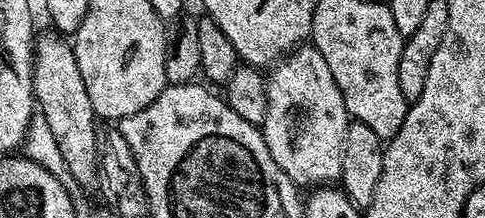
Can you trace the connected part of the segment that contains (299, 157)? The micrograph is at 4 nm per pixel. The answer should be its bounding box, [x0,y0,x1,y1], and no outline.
[260,44,350,188]

